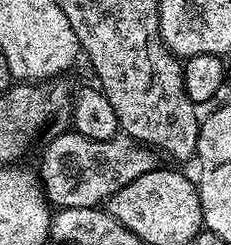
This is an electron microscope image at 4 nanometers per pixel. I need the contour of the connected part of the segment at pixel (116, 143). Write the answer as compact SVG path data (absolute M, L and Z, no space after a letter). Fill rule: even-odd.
M61 131L52 137L55 138L48 143L37 173L48 202L56 208L100 206L122 187L128 186L157 165L156 154L148 146L126 135L117 135L111 140L93 140L74 131Z

